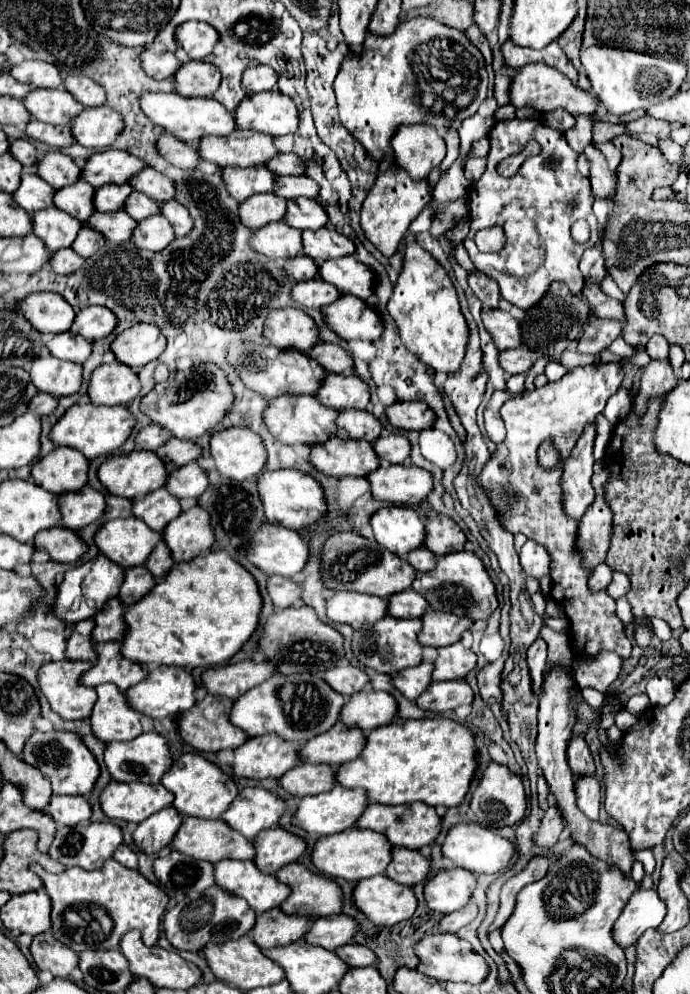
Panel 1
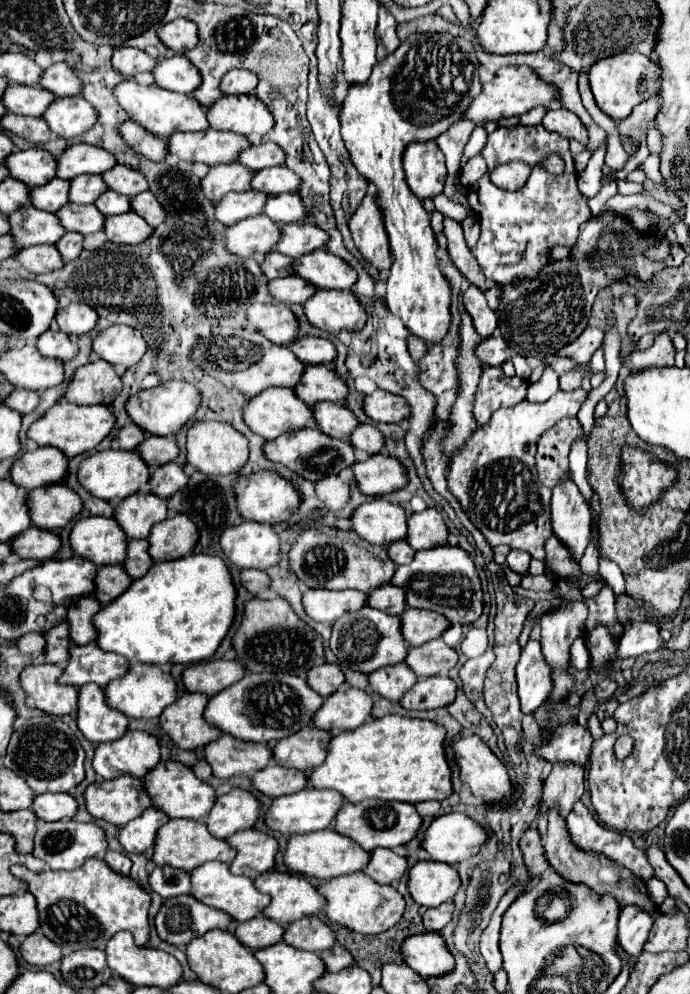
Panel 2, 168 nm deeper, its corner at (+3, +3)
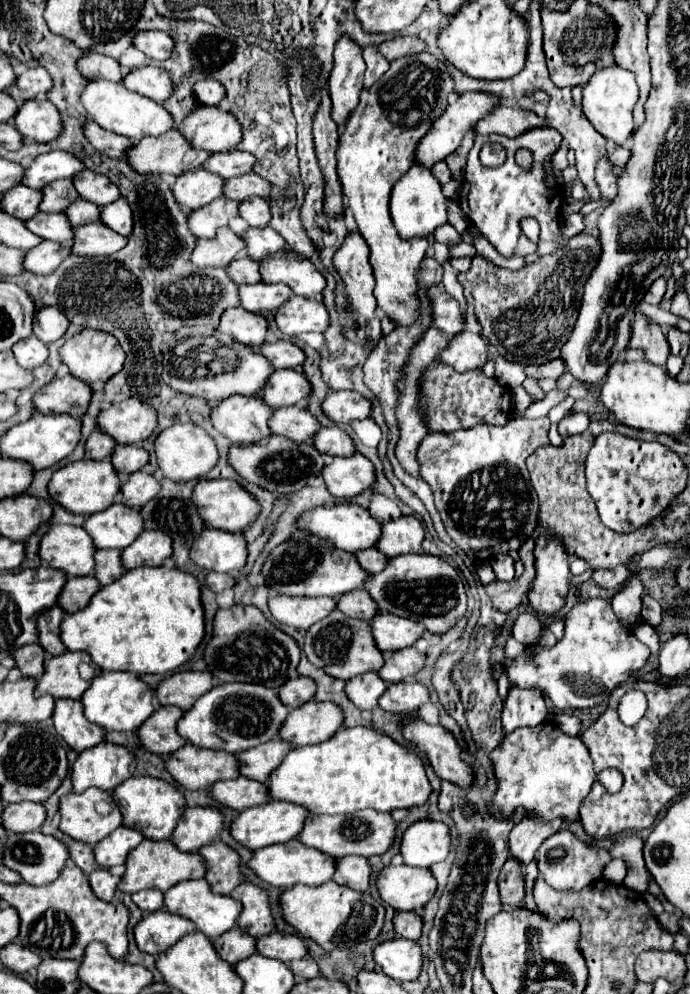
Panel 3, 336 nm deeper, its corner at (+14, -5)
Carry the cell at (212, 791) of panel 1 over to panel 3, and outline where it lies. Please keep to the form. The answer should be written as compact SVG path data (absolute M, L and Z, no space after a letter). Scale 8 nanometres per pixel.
M132 776L124 780L124 784L114 788L112 800L120 804L124 826L144 832L144 838L148 840L168 840L186 808L182 792L178 792L172 784L158 778L150 778L150 776Z

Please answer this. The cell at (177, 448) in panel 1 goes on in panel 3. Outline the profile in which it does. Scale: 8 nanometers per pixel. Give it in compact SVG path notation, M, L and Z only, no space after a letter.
M116 446L112 452L112 466L122 476L122 482L132 472L142 470L148 464L148 452L140 446Z

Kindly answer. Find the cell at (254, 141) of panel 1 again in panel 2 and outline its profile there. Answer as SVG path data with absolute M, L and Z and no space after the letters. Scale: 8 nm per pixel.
M213 128L207 132L175 132L169 138L169 154L177 154L181 160L205 162L209 166L231 164L239 158L239 152L249 146L249 138Z

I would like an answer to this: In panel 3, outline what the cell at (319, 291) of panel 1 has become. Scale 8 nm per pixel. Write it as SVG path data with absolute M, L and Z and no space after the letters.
M242 284L240 292L240 306L250 312L274 312L280 304L284 304L292 290L286 284Z

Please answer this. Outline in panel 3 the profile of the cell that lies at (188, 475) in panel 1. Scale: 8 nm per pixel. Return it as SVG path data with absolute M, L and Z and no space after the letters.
M134 472L130 474L128 482L122 484L122 504L128 504L130 508L140 508L148 500L152 500L160 490L160 482L152 478L148 472Z

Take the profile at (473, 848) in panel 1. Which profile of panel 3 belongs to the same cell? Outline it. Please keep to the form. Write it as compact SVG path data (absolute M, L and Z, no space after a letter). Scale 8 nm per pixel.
M418 820L406 828L400 840L400 854L404 864L428 868L448 856L450 832L444 822Z

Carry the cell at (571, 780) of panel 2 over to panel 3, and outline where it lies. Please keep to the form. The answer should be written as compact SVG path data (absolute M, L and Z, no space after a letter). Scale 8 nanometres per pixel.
M522 818L510 832L510 840L508 840L508 846L510 846L510 856L514 860L518 860L522 866L530 864L534 860L534 854L536 850L540 848L540 844L556 834L560 830L562 822L560 820L552 820L548 824L536 824L534 820L528 820L528 818Z

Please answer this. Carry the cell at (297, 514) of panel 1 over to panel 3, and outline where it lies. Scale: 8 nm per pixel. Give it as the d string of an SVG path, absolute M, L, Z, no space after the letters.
M200 480L194 486L194 504L196 508L200 508L200 516L204 516L204 524L208 528L224 532L242 532L256 520L260 512L260 504L254 500L254 496L232 480Z

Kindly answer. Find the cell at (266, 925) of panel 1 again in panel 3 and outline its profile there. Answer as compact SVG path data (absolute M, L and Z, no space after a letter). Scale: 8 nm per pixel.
M234 926L232 930L224 932L222 936L218 936L214 940L214 950L218 952L218 956L224 962L234 966L236 962L240 962L256 952L256 940L252 936L248 936L244 930L240 930L238 926Z

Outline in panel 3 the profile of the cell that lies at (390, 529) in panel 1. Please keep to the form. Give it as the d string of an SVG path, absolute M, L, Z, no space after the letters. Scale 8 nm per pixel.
M336 504L336 506L318 506L314 510L304 512L296 526L300 530L308 530L310 534L330 540L336 548L346 550L346 552L358 552L358 550L366 550L372 548L376 544L376 540L380 538L380 524L368 514L366 508L358 506L358 504Z

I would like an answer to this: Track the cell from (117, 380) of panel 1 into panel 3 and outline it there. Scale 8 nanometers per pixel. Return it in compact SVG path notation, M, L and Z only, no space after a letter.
M70 374L56 378L34 394L34 410L42 414L70 414L80 418L92 398L92 390Z

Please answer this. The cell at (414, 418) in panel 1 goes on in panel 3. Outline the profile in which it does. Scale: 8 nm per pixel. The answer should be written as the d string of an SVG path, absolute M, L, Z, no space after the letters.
M342 390L326 396L322 404L322 412L334 422L352 422L370 418L370 402L362 398L358 392Z

